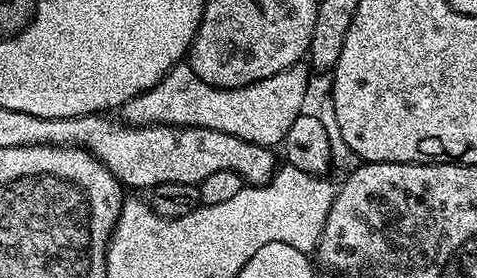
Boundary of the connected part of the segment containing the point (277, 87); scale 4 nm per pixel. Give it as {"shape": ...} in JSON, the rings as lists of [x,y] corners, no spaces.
{"shape":[[[181,61],[171,67],[156,86],[125,103],[122,119],[125,124],[137,127],[205,127],[230,133],[247,143],[275,148],[283,144],[290,125],[305,110],[308,75],[307,66],[297,65],[245,87],[215,87],[206,85],[187,62]]]}

